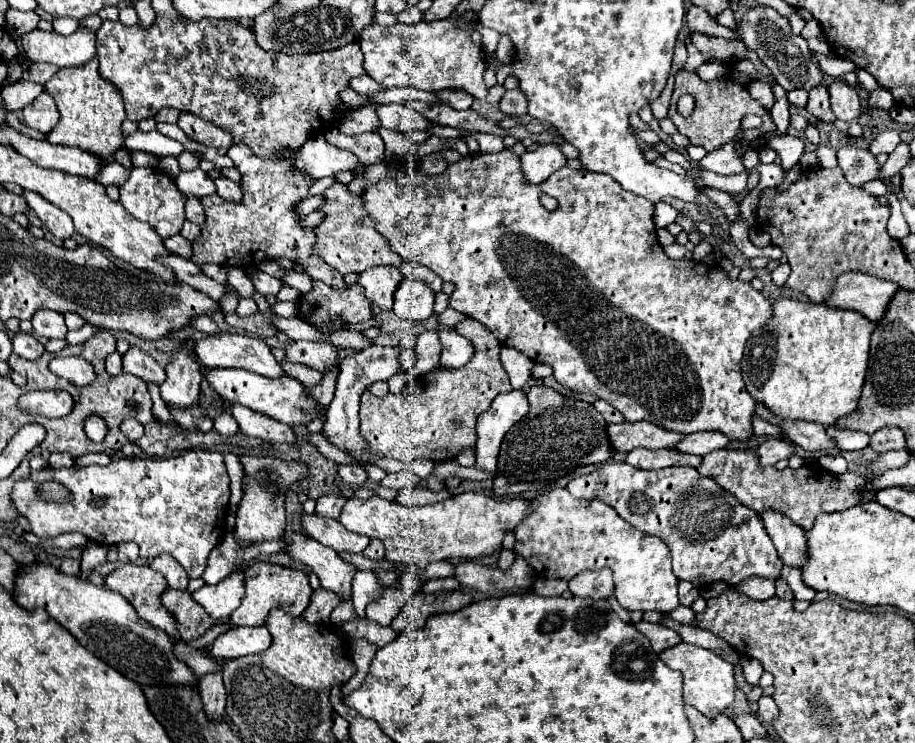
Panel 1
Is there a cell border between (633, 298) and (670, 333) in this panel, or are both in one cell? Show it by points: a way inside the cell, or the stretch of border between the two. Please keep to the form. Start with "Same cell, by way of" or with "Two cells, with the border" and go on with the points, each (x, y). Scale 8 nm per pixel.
Same cell, by way of (656, 316), (667, 332)

